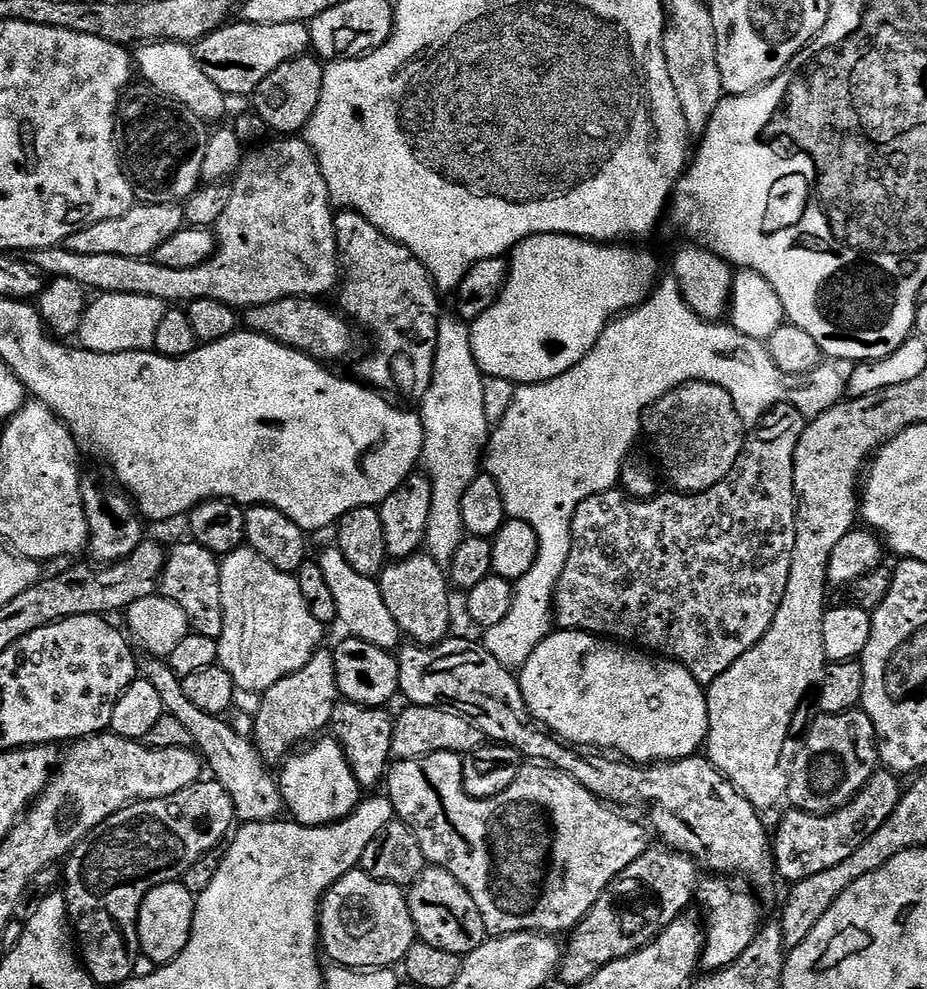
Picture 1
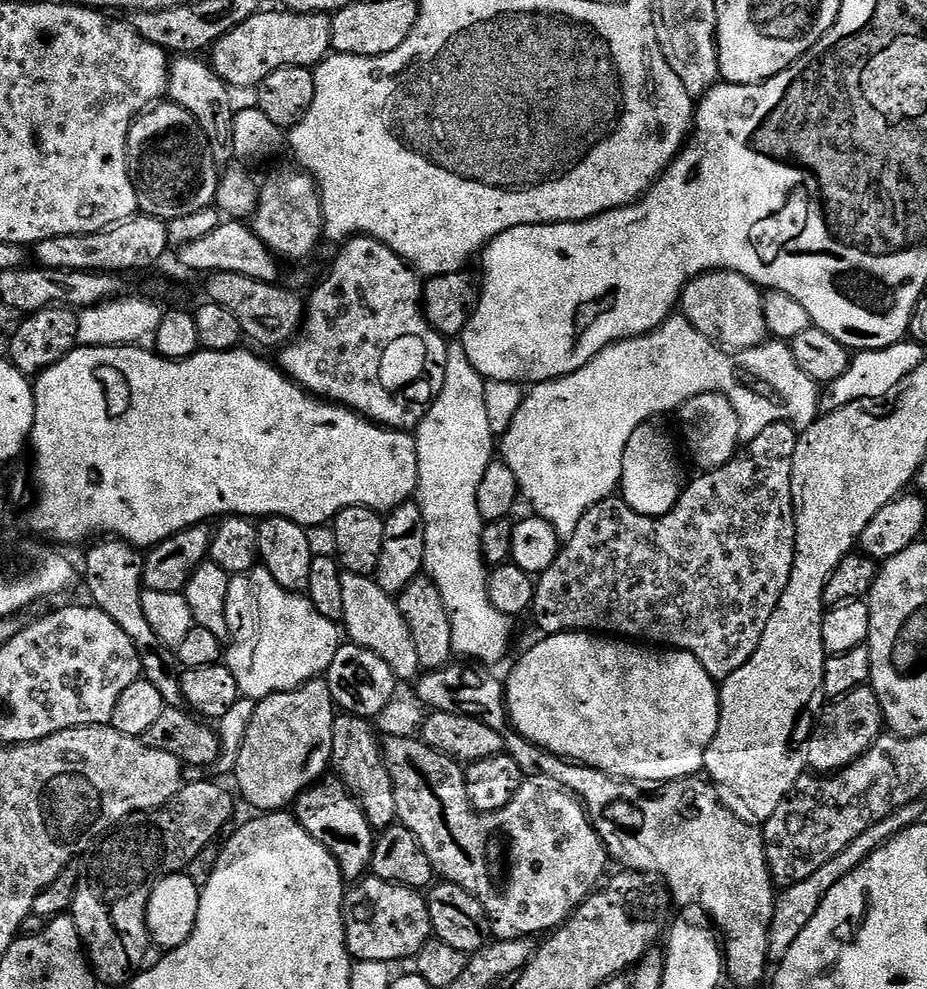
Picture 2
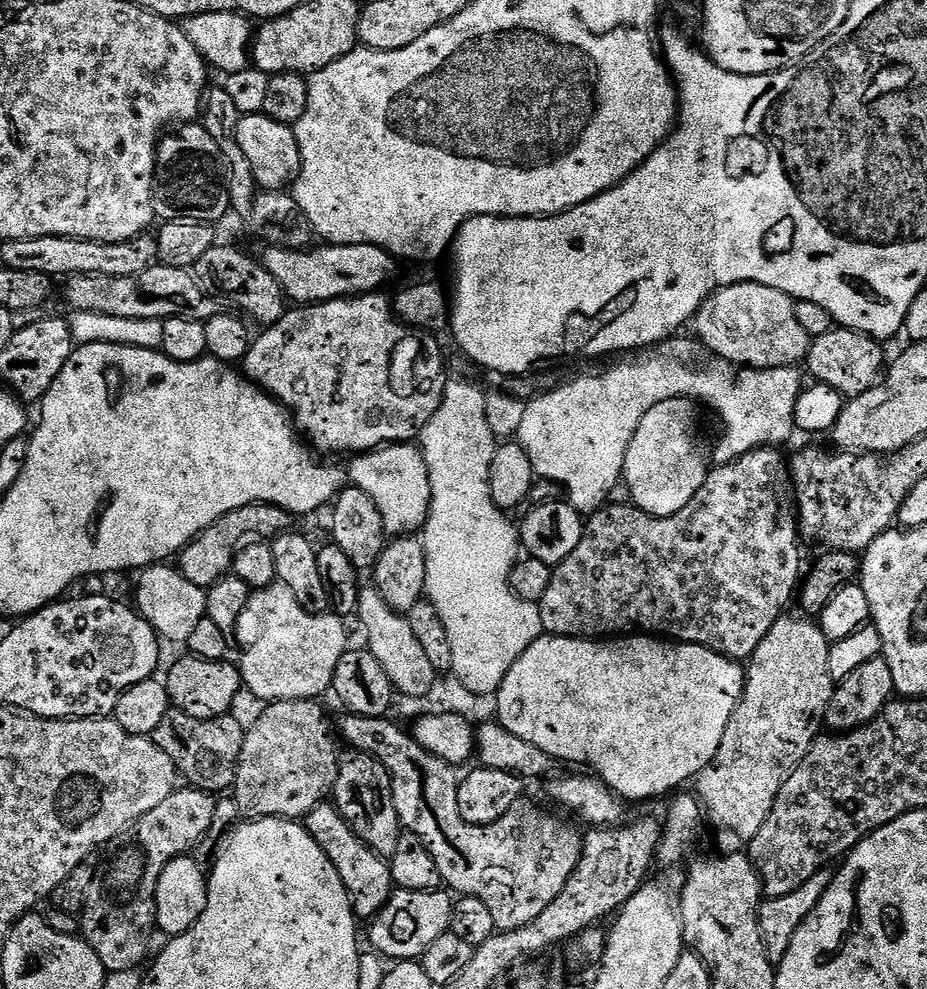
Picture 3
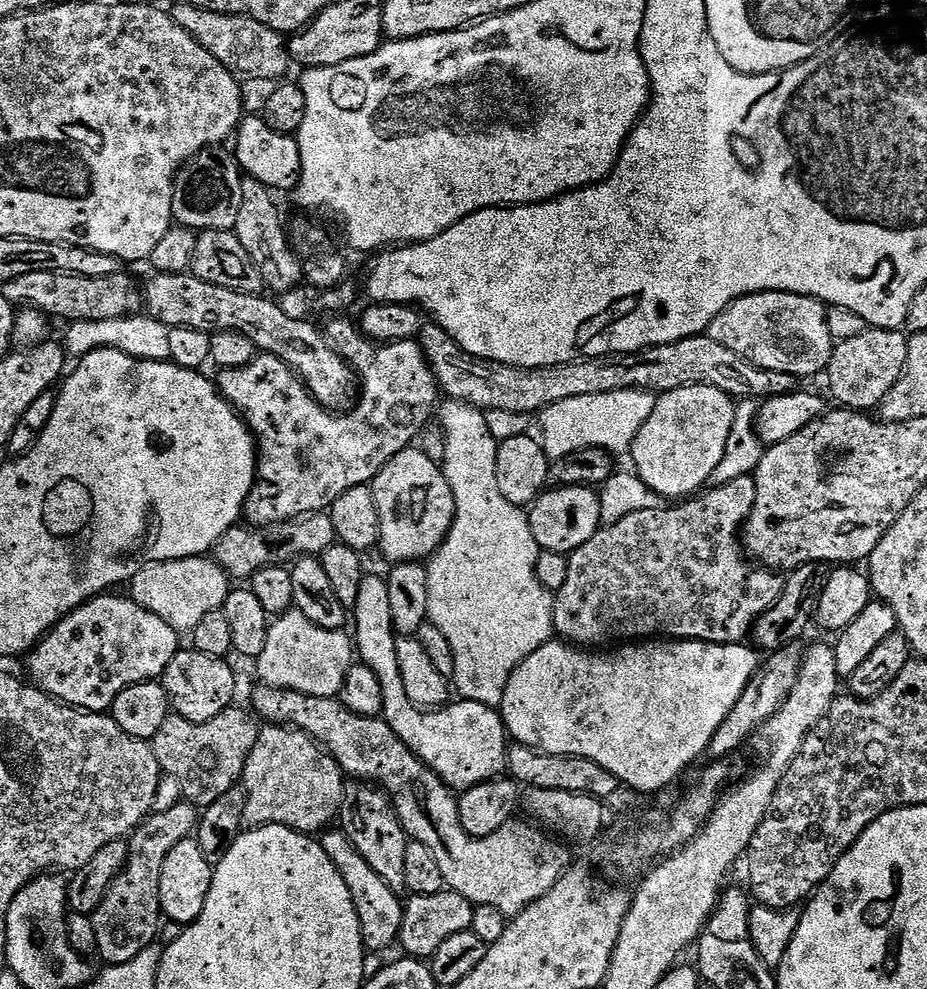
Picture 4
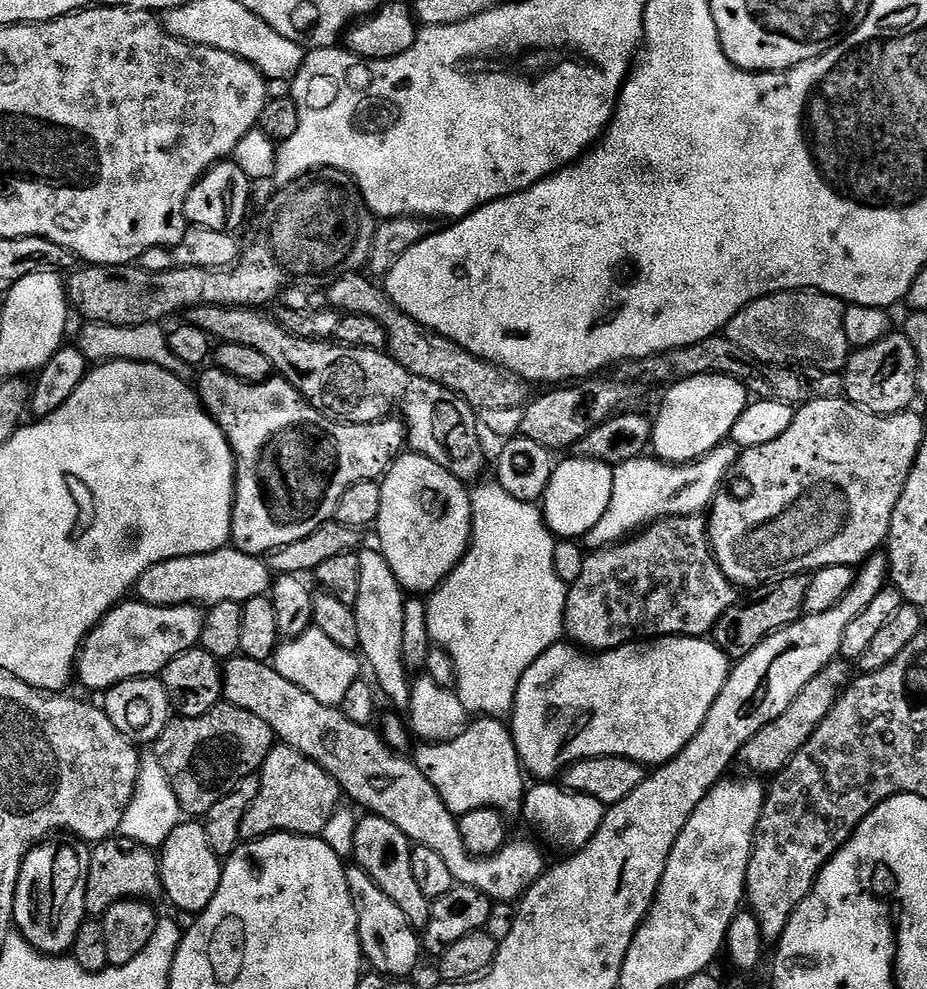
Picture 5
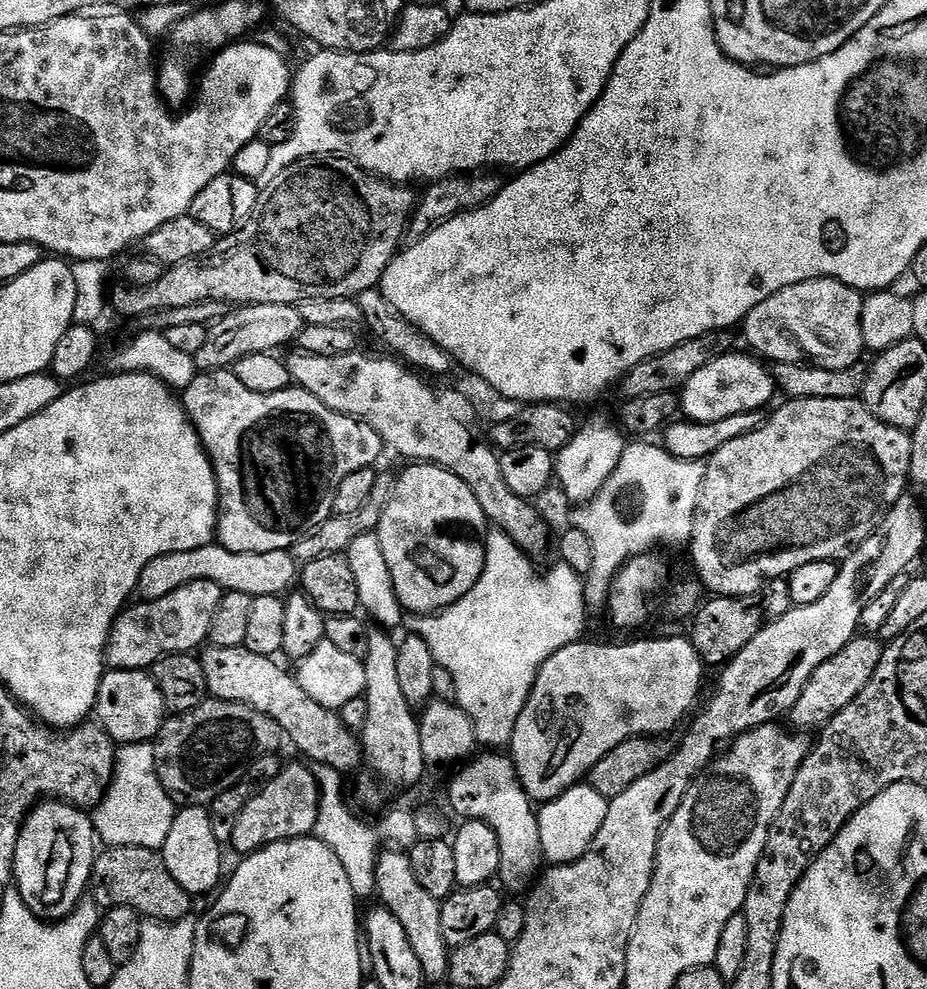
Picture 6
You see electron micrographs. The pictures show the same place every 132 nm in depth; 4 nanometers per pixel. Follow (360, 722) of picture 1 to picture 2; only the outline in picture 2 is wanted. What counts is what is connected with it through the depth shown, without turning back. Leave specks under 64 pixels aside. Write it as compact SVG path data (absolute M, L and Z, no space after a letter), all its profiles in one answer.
M351 714L337 715L334 722L331 767L335 775L348 788L348 793L362 806L370 826L374 830L389 828L397 823L394 802L394 782L384 764L384 749L377 727L371 719Z

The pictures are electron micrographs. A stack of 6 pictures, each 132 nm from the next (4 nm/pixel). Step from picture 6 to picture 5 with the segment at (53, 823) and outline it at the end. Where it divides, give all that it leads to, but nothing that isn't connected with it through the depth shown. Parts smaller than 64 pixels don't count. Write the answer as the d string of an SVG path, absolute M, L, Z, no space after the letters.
M49 838L31 848L22 862L12 918L19 935L46 956L65 955L86 921L84 899L91 857L89 845L79 839Z

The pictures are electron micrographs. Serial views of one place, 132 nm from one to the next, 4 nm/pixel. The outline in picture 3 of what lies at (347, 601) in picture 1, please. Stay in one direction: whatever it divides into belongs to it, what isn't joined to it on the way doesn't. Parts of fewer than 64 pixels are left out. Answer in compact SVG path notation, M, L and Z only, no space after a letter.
M364 586L360 589L360 607L358 617L360 624L364 627L364 632L368 635L367 651L382 662L382 670L386 670L386 678L390 678L393 689L402 695L422 696L434 685L438 675L434 667L430 666L429 659L426 658L425 651L422 650L421 643L418 642L410 628L407 615L398 613L378 594L374 586Z

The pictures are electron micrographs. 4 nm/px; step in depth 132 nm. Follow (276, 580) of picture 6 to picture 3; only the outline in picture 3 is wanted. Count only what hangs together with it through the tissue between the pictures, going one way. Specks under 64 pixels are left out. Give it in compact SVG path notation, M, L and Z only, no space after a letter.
M161 562L145 568L139 573L140 581L136 584L135 607L161 641L180 640L186 642L198 622L206 619L208 610L208 593L203 588L194 586L181 574L179 567Z

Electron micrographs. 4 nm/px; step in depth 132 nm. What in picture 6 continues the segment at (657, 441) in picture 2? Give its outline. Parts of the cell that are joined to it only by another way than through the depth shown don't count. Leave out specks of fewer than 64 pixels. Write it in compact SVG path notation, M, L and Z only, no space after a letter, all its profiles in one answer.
M729 354L710 362L710 366L702 366L702 370L698 370L698 374L684 384L679 393L680 407L691 423L723 424L763 409L763 404L770 403L772 395L777 395L778 385L773 373L769 369L767 372L763 368L765 365L755 355L736 355Z

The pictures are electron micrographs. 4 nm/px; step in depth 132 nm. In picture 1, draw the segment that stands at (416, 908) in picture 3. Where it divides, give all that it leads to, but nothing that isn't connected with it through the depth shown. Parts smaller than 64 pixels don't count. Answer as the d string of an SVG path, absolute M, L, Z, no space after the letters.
M347 872L324 894L320 905L320 942L333 965L357 970L399 965L418 937L405 889L383 884L365 872Z

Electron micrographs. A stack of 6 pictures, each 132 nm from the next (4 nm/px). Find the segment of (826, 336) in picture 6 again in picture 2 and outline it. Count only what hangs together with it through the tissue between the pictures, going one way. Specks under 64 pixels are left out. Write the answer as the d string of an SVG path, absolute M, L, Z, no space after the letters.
M737 272L700 273L684 287L678 308L707 340L728 350L756 348L769 335L761 289Z

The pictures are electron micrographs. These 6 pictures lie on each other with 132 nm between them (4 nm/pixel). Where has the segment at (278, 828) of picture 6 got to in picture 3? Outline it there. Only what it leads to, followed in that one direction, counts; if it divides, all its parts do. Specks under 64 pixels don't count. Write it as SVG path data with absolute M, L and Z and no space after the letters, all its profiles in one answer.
M278 700L265 708L268 709L244 733L240 761L236 764L234 799L240 807L241 817L248 820L279 818L299 821L332 795L341 762L341 757L336 756L338 740L333 725L332 728L328 725L323 706L316 700Z

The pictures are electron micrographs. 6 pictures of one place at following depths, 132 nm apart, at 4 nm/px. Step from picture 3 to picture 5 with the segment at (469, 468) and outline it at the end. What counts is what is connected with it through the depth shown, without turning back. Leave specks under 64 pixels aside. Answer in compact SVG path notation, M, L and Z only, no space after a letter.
M481 483L479 485L481 488L476 493L473 491L470 496L472 499L472 541L468 543L468 552L460 560L460 565L440 584L440 587L427 597L426 626L432 635L433 645L444 649L452 658L455 668L454 691L460 697L464 709L477 717L504 718L512 711L516 701L518 682L522 682L522 674L526 674L526 670L530 670L532 663L546 650L550 650L552 645L565 635L564 607L568 597L568 588L556 573L554 550L556 549L557 537L553 536L552 531L548 529L543 511L538 510L535 503L519 500L510 494L506 494L506 490L498 483L483 484Z

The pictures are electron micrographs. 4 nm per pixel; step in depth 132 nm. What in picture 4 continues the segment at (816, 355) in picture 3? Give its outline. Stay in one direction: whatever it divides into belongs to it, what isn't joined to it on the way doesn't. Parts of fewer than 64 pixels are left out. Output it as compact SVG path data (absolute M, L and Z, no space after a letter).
M868 326L856 338L846 338L845 340L839 341L832 349L832 357L829 359L826 369L828 388L832 391L833 398L837 400L835 403L853 410L877 409L886 394L890 394L890 390L898 382L898 378L906 366L907 353L908 336L903 331L890 328L874 328Z

